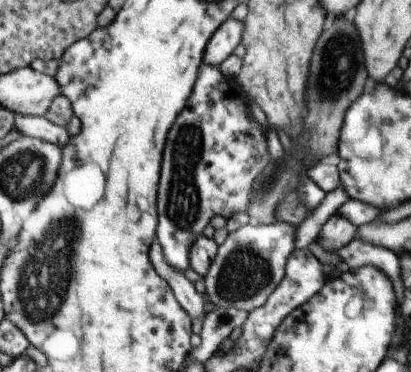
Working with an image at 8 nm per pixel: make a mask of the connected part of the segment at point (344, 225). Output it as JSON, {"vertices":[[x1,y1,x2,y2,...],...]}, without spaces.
{"vertices":[[333,212,315,242,331,253,338,253,340,248,348,245,356,237,357,231,358,228,348,218]]}

